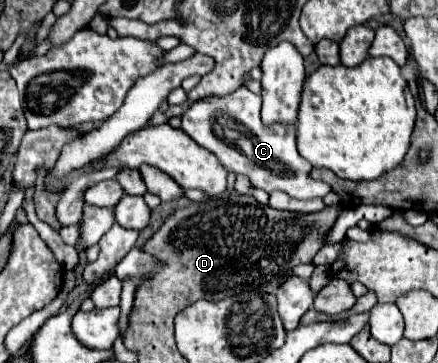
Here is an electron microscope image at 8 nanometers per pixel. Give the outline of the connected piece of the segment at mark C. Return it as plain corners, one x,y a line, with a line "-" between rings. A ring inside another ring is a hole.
246,74
244,84
236,94
210,96
194,102
186,114
182,114
182,130
194,138
200,146
218,156
228,172
244,174
250,178
254,188
274,192
282,190
292,198
322,198
330,192
330,186
320,180
310,178
310,162
306,162
296,150
296,126
294,124
274,124
268,130
260,122
260,96
250,94
246,88
250,74
-
216,124
220,136
216,134

